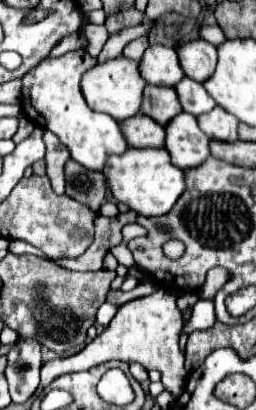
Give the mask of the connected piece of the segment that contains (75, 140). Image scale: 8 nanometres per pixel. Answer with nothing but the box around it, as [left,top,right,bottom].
[22,49,128,171]

